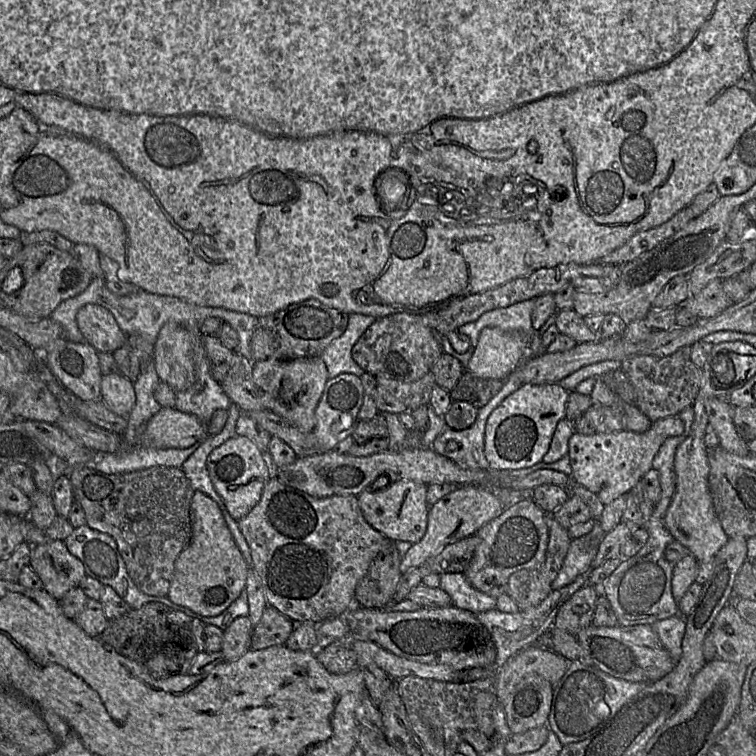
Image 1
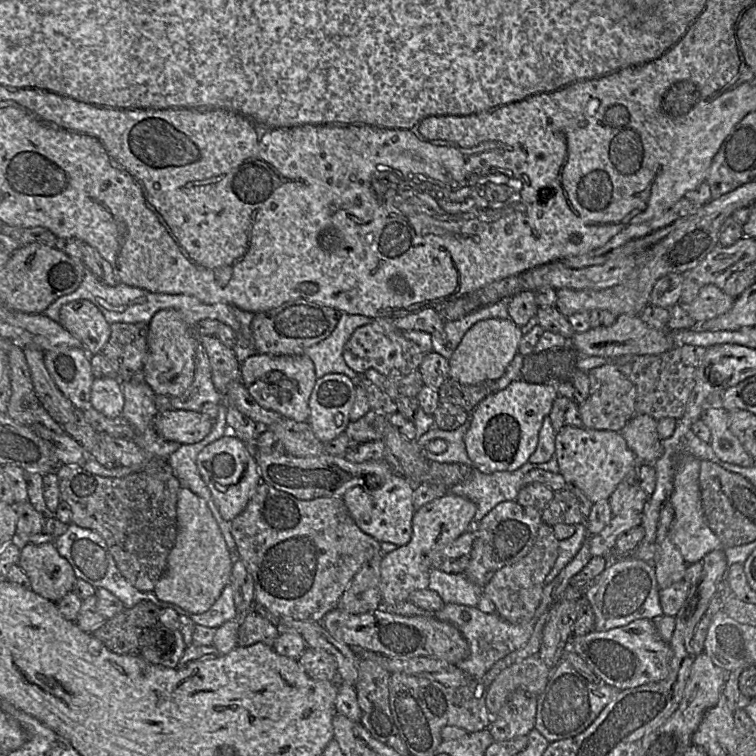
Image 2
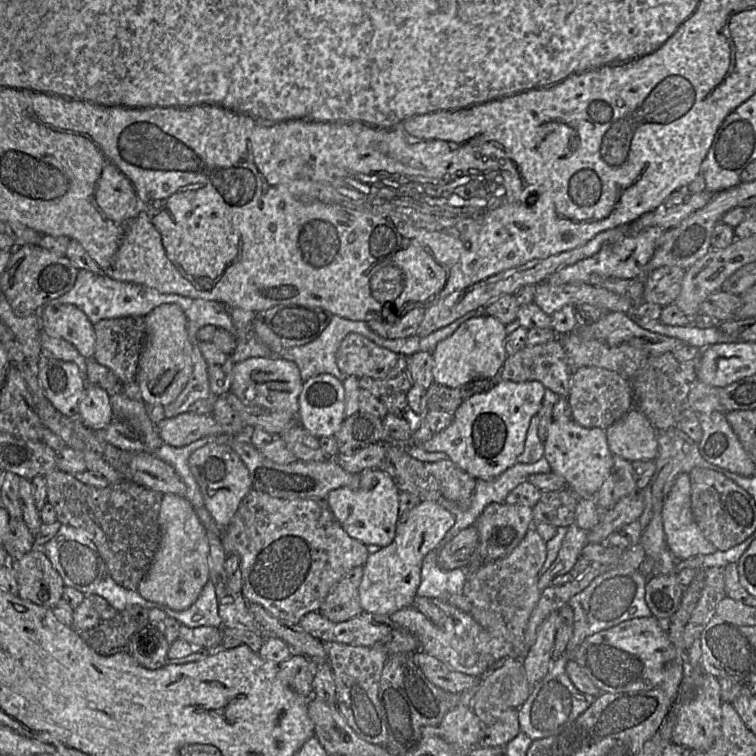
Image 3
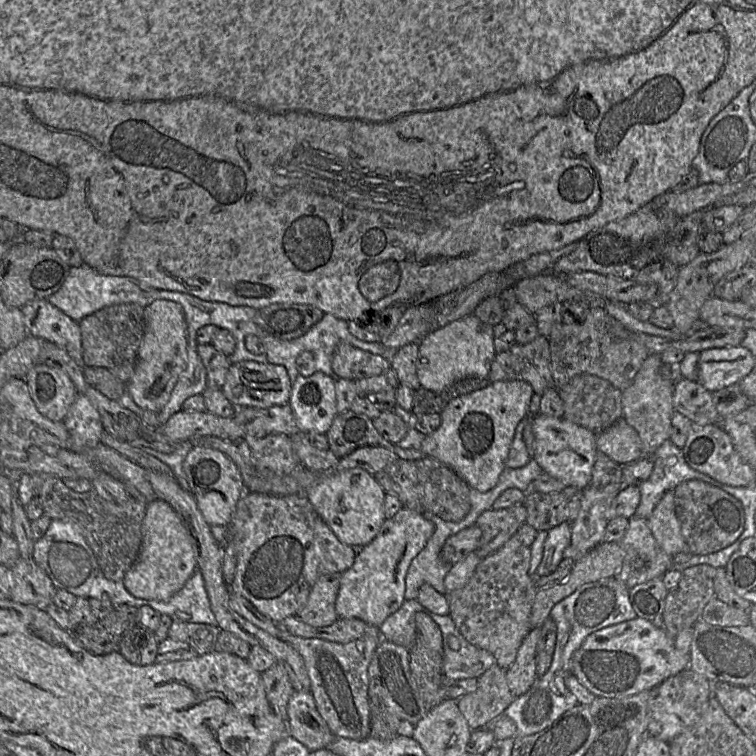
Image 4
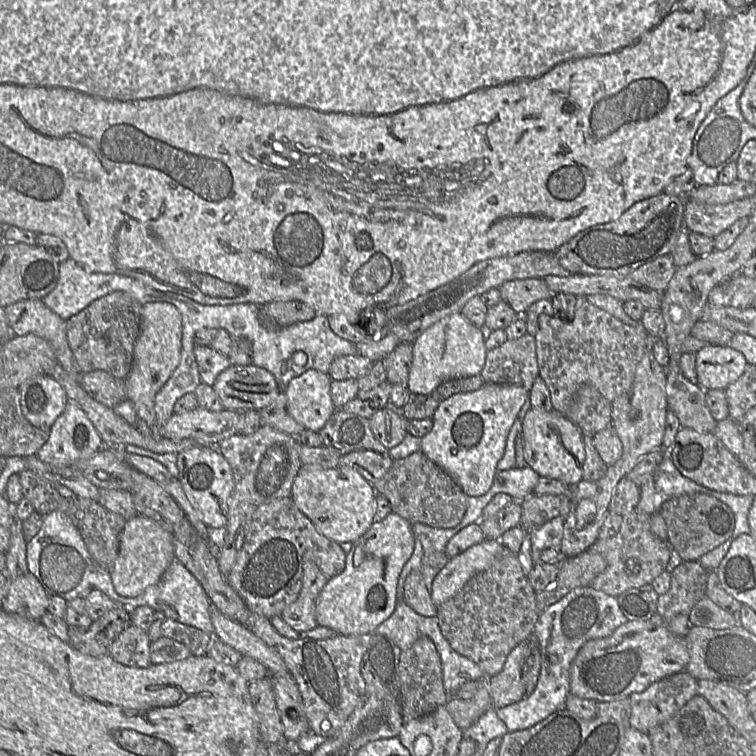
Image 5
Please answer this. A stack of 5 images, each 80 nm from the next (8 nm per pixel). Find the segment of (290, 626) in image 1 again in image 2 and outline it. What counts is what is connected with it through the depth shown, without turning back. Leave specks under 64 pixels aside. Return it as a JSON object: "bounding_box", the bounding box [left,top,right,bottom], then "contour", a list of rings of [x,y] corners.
{"bounding_box":[237,612,281,647],"contour":[[[252,612],[240,623],[237,644],[240,647],[256,643],[272,645],[280,634],[281,632],[269,619],[258,612]]]}

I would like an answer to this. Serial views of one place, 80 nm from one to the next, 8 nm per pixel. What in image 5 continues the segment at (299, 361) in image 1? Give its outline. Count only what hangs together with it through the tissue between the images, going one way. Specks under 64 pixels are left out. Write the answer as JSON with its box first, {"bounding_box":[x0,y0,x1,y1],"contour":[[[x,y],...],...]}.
{"bounding_box":[212,365,281,412],"contour":[[[230,365],[212,387],[224,409],[239,412],[260,411],[281,393],[273,374],[255,365]]]}

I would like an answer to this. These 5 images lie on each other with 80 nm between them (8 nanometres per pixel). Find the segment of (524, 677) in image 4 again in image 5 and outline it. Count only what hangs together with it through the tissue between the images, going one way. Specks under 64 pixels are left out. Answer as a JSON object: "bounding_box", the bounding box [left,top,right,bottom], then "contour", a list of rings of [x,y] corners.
{"bounding_box":[487,640,529,709],"contour":[[[529,640],[518,644],[508,655],[502,671],[487,678],[492,708],[498,709],[522,700],[525,684],[522,679],[523,659]]]}

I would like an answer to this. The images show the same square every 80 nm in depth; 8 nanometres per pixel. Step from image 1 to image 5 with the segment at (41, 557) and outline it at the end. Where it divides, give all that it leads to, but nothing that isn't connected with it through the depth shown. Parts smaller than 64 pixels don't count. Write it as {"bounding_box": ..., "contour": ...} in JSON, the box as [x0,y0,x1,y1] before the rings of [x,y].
{"bounding_box":[2,573,50,620],"contour":[[[31,573],[10,580],[2,610],[30,620],[40,620],[47,611],[50,597],[38,579]]]}

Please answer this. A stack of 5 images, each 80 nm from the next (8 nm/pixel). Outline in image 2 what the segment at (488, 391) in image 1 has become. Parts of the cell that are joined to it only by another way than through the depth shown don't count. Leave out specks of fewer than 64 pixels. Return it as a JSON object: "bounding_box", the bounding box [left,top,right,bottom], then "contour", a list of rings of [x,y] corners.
{"bounding_box":[437,379,494,413],"contour":[[[448,379],[437,390],[439,403],[449,403],[461,406],[469,413],[490,394],[491,384],[494,381],[485,381],[475,385],[462,384],[456,380]]]}

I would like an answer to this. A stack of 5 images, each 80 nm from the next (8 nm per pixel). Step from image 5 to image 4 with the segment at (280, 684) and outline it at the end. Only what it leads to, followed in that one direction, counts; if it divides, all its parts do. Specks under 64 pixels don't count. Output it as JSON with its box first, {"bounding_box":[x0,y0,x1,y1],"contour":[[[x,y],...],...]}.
{"bounding_box":[287,691,337,751],"contour":[[[295,691],[287,704],[288,735],[310,751],[327,749],[337,737],[317,710],[310,691]]]}

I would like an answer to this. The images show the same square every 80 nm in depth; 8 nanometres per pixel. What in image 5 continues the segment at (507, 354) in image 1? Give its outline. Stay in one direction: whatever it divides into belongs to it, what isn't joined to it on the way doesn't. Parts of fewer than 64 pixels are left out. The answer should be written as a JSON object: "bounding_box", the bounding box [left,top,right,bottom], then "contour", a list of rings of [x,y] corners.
{"bounding_box":[406,313,487,394],"contour":[[[461,313],[443,317],[428,327],[413,342],[413,359],[406,388],[414,394],[430,394],[442,382],[480,375],[486,360],[487,330],[478,328]]]}

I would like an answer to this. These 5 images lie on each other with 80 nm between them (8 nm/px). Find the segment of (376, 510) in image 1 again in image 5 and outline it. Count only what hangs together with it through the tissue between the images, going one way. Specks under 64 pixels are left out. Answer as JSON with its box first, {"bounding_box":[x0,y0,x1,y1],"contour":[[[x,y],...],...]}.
{"bounding_box":[290,465,377,544],"contour":[[[302,465],[294,478],[290,498],[320,534],[339,544],[351,544],[374,523],[377,495],[374,486],[353,469]]]}

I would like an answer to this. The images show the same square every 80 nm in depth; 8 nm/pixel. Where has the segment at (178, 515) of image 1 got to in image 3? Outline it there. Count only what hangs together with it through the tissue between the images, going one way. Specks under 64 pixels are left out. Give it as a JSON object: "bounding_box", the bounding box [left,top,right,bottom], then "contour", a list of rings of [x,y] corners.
{"bounding_box":[44,469,164,591],"contour":[[[59,469],[46,473],[44,477],[47,500],[55,509],[57,521],[87,531],[111,578],[124,588],[136,591],[159,547],[159,513],[164,494],[131,479],[97,488]]]}

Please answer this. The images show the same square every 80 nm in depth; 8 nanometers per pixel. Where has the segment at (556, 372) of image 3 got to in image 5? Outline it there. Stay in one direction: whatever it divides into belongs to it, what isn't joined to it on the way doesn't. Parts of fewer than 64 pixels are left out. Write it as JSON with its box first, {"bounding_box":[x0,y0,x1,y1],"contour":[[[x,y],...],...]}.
{"bounding_box":[480,334,539,391],"contour":[[[526,334],[488,350],[480,376],[485,384],[516,385],[529,391],[539,377],[534,336]]]}

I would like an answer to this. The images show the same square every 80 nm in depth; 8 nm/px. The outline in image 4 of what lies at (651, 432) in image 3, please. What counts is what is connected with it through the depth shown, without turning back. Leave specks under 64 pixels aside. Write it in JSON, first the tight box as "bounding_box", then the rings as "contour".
{"bounding_box":[596,418,643,465],"contour":[[[623,418],[597,433],[596,446],[598,451],[622,465],[643,457],[642,443],[637,431]]]}

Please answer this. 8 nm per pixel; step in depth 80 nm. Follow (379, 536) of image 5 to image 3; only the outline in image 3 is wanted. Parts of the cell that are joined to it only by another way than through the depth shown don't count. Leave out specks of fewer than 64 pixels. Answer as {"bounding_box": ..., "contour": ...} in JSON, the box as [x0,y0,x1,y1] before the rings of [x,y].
{"bounding_box":[358,501,455,616],"contour":[[[423,501],[401,515],[393,541],[388,546],[371,552],[363,565],[363,576],[358,589],[362,611],[391,616],[400,609],[413,605],[421,581],[423,559],[439,545],[455,521],[455,515],[435,501]]]}

